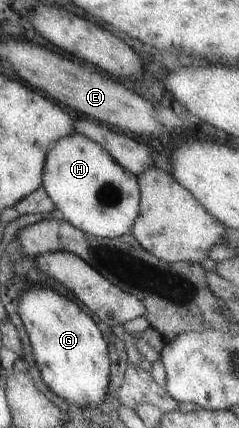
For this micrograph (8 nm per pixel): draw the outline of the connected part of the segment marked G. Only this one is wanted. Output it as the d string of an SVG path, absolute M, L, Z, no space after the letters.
M29 287L17 297L17 315L26 331L43 383L67 403L95 407L105 403L109 385L107 345L87 313L49 287Z

